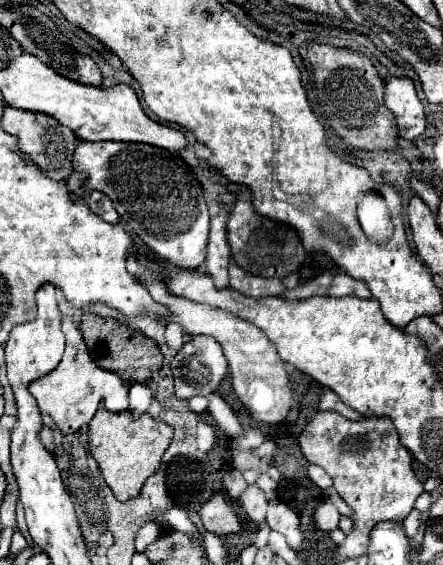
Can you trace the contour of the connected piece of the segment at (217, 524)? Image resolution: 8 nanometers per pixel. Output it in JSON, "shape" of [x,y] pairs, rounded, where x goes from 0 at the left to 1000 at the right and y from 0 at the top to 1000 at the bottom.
{"shape":[[[501,873],[483,874],[476,887],[456,894],[449,915],[463,940],[481,947],[521,947],[544,940],[544,919],[535,915],[521,887],[512,887]]]}

